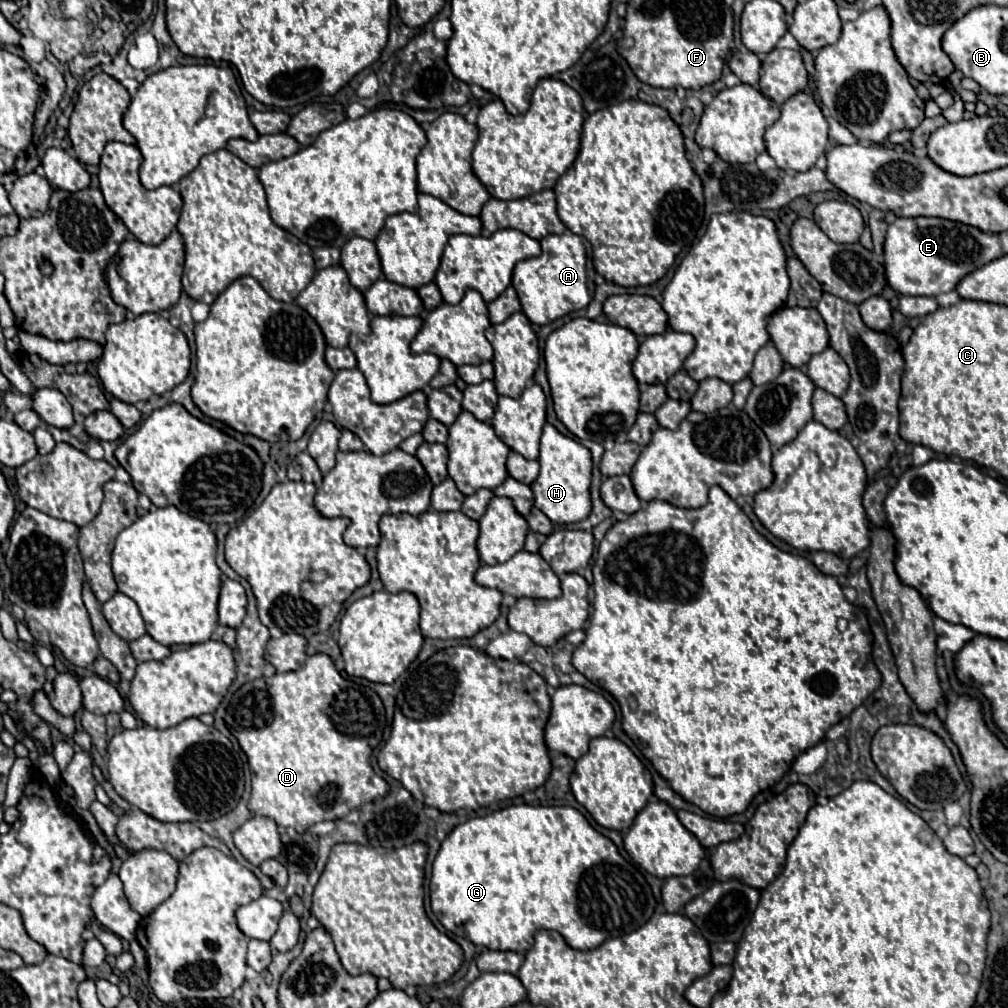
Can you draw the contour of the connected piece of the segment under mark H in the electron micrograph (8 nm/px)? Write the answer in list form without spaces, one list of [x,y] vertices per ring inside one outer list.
[[[552,424],[544,426],[540,440],[540,474],[532,482],[534,506],[542,510],[554,524],[572,524],[588,518],[592,510],[590,482],[592,482],[592,456],[570,436],[560,434]]]

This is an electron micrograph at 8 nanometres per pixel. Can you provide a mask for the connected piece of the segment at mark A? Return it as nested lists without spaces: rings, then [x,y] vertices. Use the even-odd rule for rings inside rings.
[[[566,230],[560,236],[548,236],[540,240],[542,254],[528,258],[516,264],[512,286],[518,292],[522,302],[522,312],[530,318],[532,324],[544,326],[556,318],[566,316],[568,312],[582,310],[590,304],[594,296],[594,278],[596,271],[591,260],[592,250],[587,240]]]

